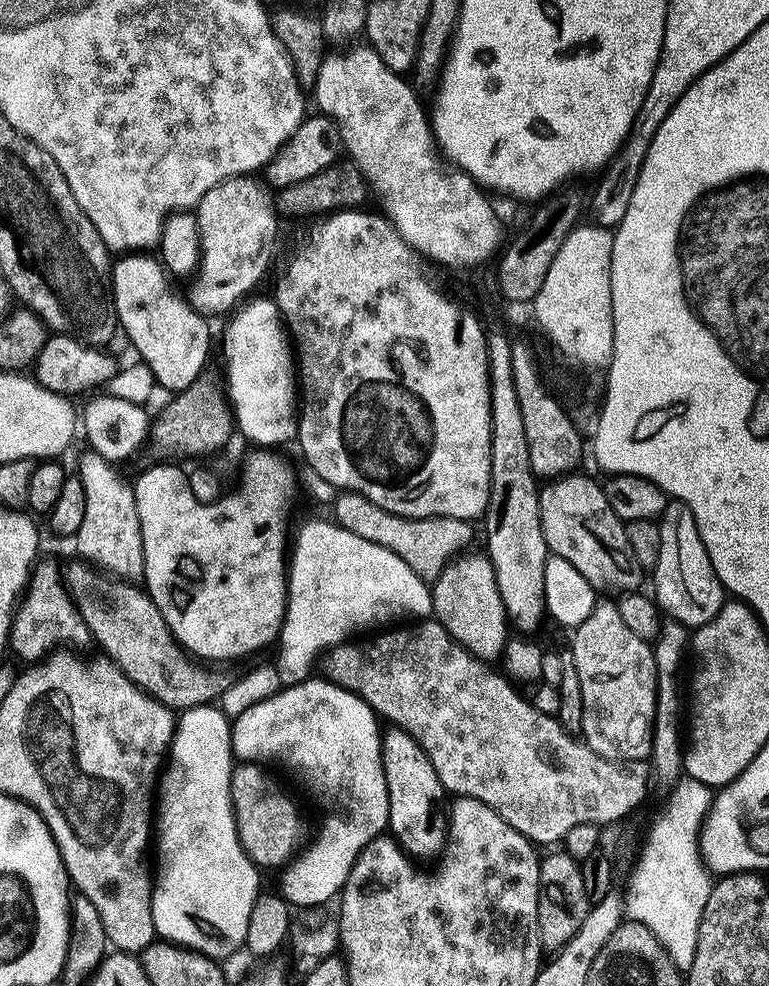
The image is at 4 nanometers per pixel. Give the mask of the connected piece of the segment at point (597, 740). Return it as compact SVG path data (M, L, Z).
M597 603L580 628L575 629L570 645L574 664L582 684L582 706L584 707L584 728L582 739L588 747L607 760L647 761L652 754L652 728L656 724L656 703L658 702L658 670L653 645L638 638L626 626L615 603Z

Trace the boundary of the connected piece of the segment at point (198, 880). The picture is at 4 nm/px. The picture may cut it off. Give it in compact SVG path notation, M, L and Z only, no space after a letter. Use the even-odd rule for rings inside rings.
M219 707L187 709L179 717L170 763L158 784L160 873L155 873L152 889L156 934L161 941L187 948L189 952L201 952L217 962L225 962L247 945L250 914L254 914L254 902L262 894L261 869L246 854L236 829L232 805L232 725L233 721Z

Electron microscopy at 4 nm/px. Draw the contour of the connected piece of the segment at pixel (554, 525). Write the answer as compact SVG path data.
M574 472L547 483L541 489L541 520L549 551L570 562L597 593L641 591L647 573L634 557L627 525L610 509L603 485L580 475Z

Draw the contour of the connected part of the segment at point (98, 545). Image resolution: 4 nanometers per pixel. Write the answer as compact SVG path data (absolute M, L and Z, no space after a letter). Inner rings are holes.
M85 451L85 456L80 460L78 475L80 481L86 486L86 522L82 522L82 530L74 538L74 544L80 547L80 552L87 563L111 574L119 579L129 582L140 582L144 579L144 539L142 526L138 518L138 502L136 489L119 476L117 465L99 459L95 452Z

